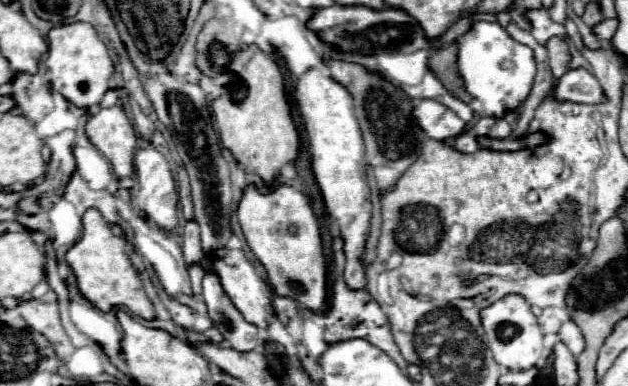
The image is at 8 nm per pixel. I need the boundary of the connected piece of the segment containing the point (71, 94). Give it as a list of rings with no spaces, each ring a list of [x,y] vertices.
[[[71,23],[51,29],[45,65],[51,71],[53,91],[59,91],[69,103],[81,109],[89,109],[101,103],[113,75],[113,61],[109,51],[89,23]]]

